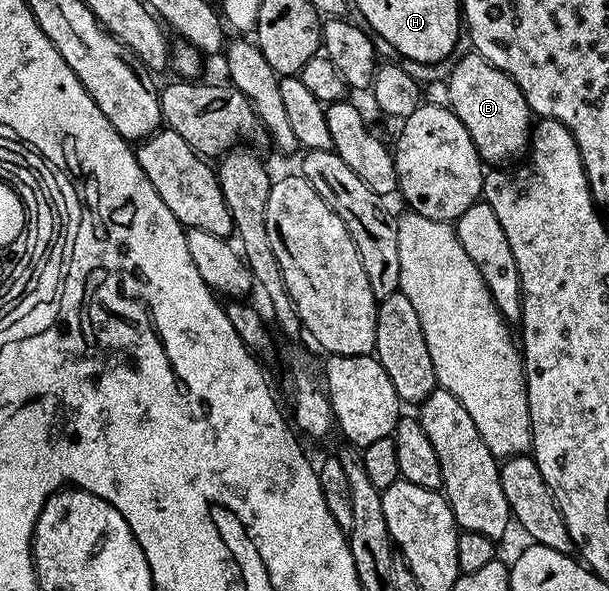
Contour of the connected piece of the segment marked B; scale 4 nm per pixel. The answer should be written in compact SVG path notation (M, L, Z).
M468 52L469 54L460 58L454 65L451 73L450 79L448 81L448 102L449 108L459 117L459 121L464 127L469 131L470 137L474 141L475 149L479 153L480 160L483 164L490 165L490 163L502 163L514 158L518 153L523 154L525 149L529 146L531 140L531 126L532 126L532 112L529 105L526 103L525 96L522 95L521 89L508 75L506 75L502 70L494 67L490 64L484 57L475 52Z

